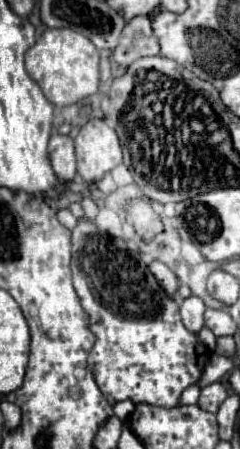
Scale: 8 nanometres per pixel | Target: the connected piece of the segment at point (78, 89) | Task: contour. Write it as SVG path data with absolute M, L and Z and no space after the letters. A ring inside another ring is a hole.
M47 28L33 48L25 54L25 68L29 76L39 84L45 98L55 106L71 106L87 96L93 96L99 88L99 50L95 44L75 30L51 30Z

